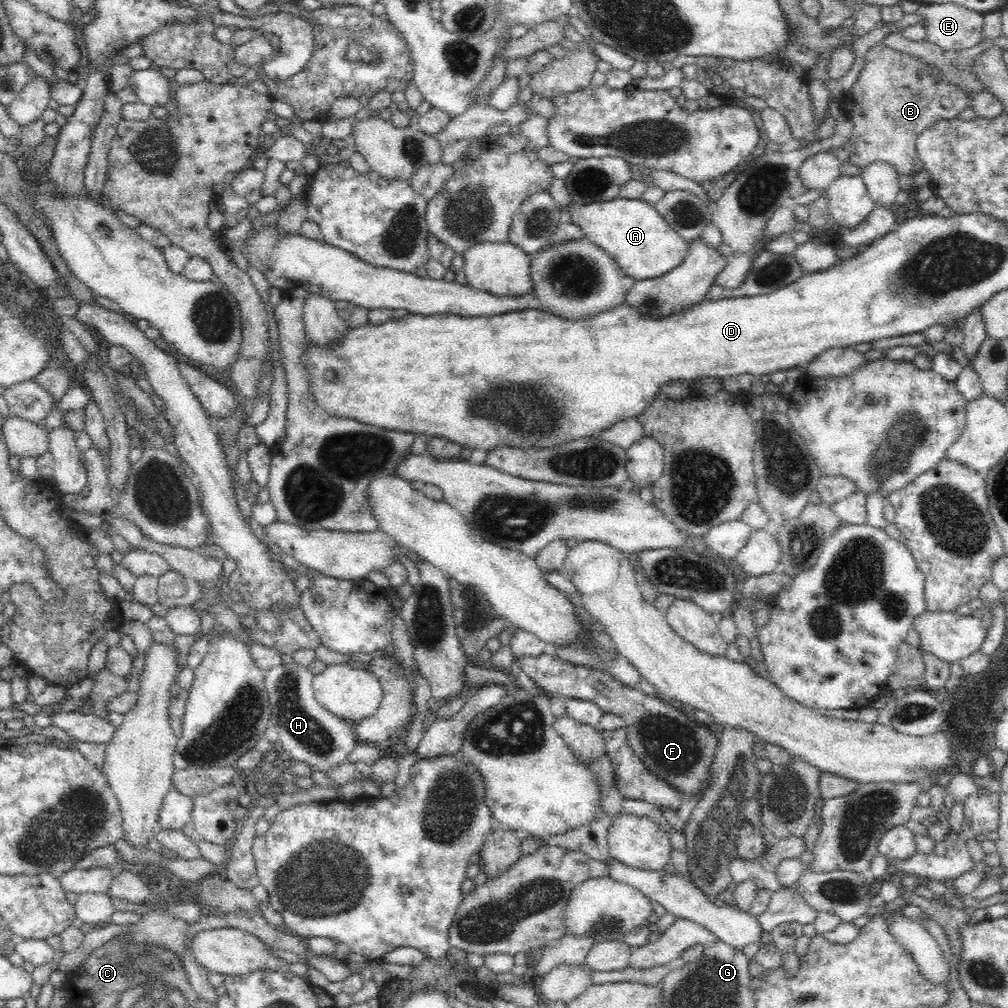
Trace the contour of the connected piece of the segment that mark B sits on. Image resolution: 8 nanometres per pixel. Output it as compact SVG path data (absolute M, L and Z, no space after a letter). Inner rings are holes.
M882 43L875 44L872 48L868 48L864 56L864 68L858 80L846 95L846 99L840 102L843 107L850 108L850 120L853 122L853 129L848 136L848 142L852 145L850 163L864 170L869 165L886 162L894 167L898 174L914 178L924 170L917 154L918 136L938 120L960 119L958 114L970 108L970 100L974 98L975 94L970 90L949 84L944 74L940 72L936 74L933 65L910 54L893 50Z

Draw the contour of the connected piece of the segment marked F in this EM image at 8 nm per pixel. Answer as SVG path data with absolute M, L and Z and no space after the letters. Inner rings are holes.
M551 651L540 656L518 657L518 661L534 680L535 689L541 690L543 695L556 693L590 701L602 712L620 716L625 722L629 745L648 771L670 788L679 790L683 797L696 796L702 800L702 794L711 784L710 766L718 748L717 728L705 726L686 710L676 709L656 696L647 695L640 688L624 686L604 670L567 663Z

